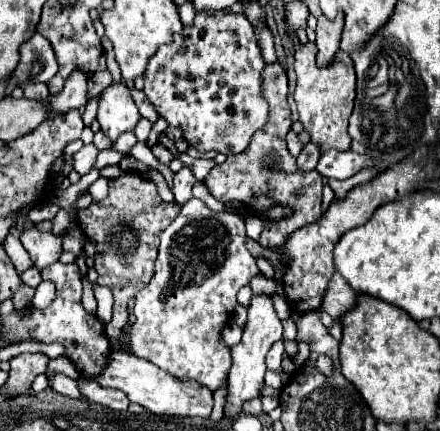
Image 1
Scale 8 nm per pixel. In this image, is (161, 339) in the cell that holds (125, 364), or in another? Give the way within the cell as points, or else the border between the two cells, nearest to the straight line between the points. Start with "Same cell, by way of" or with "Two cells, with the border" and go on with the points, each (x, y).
Two cells, with the border (110, 352), (130, 353), (132, 356), (150, 361), (153, 365), (164, 369), (173, 377), (177, 377), (177, 379), (195, 380), (213, 392)

